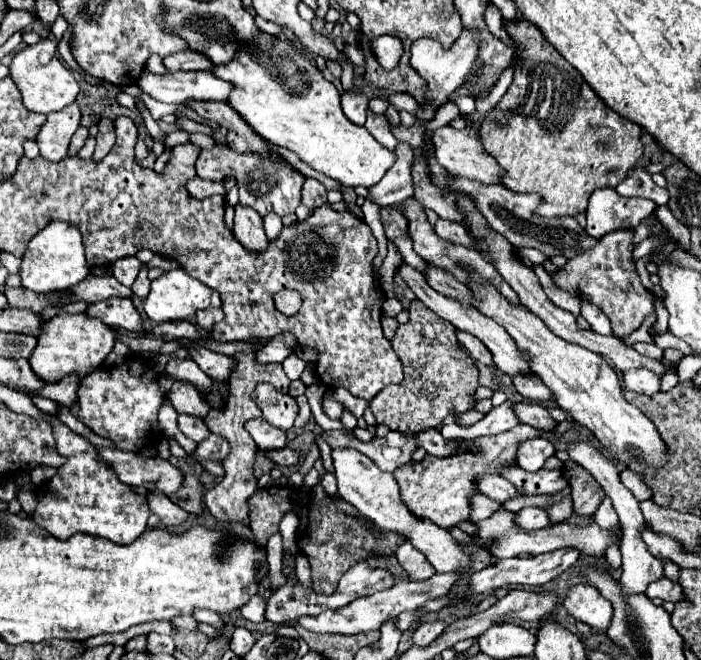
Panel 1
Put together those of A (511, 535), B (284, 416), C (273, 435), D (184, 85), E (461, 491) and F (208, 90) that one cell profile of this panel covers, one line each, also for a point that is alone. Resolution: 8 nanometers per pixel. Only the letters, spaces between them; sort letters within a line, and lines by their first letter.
A
B
C
D F
E

